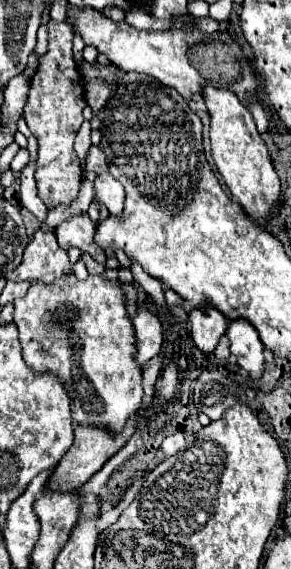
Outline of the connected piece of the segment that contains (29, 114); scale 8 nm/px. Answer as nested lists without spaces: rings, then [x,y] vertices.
[[[48,22],[48,52],[38,58],[38,70],[32,76],[28,100],[26,100],[26,124],[38,140],[38,160],[36,160],[36,184],[38,196],[44,200],[46,208],[58,204],[72,204],[78,198],[82,184],[80,160],[74,152],[74,138],[84,122],[82,110],[84,100],[84,80],[72,58],[74,32],[66,22]]]

